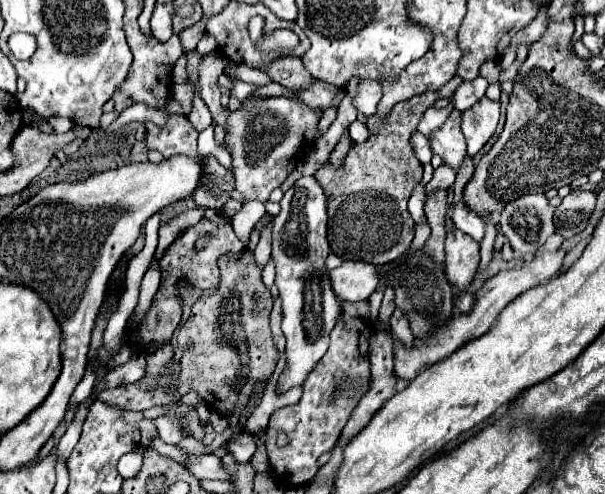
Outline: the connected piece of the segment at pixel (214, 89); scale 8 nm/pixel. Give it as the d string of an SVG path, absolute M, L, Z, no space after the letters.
M216 51L202 55L200 67L198 67L198 93L204 99L204 103L208 105L214 123L226 127L226 119L228 119L228 109L224 109L220 105L220 89L218 89L218 77L222 75L226 67L226 59L222 59L222 55L218 55Z

